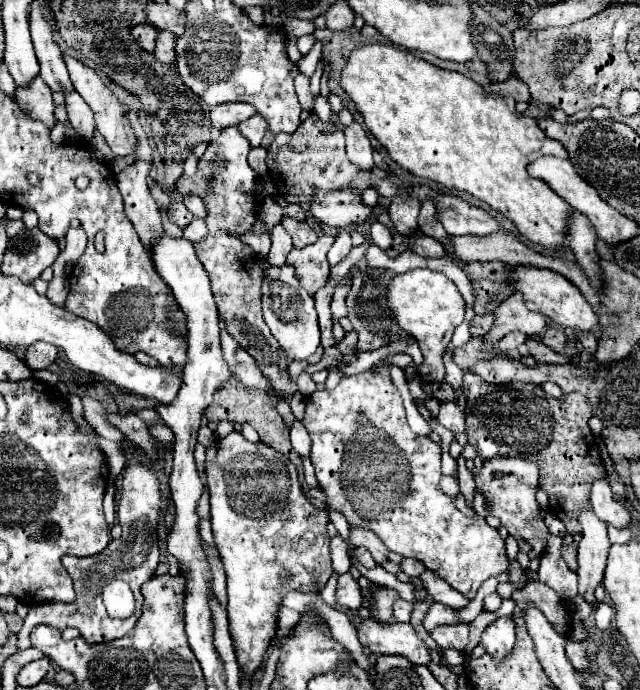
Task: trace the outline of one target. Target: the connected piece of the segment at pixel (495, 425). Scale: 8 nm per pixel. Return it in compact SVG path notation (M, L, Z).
M464 374L464 396L466 396L466 436L468 444L476 448L482 460L490 460L492 456L516 456L524 460L532 460L540 466L540 488L548 494L550 506L548 510L556 514L570 534L580 532L578 516L584 510L584 504L590 502L590 488L596 480L606 478L606 468L600 458L596 440L592 430L588 428L588 418L592 416L592 406L580 396L564 394L562 400L546 394L542 386L534 384L506 384L498 388L496 384L488 384L480 380L476 374Z

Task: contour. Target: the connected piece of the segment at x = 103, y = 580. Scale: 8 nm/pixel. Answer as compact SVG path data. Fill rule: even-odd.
M126 442L124 454L126 454L126 470L122 472L122 498L118 504L118 524L122 526L122 538L112 540L108 548L96 556L88 558L64 556L62 564L74 580L76 600L72 604L60 604L54 600L44 604L32 604L28 616L24 618L24 626L18 632L18 650L30 648L30 632L38 624L48 624L58 630L66 630L68 626L78 628L84 642L94 646L126 636L138 622L142 614L140 586L154 576L154 570L160 562L156 526L160 516L162 494L160 494L158 476L150 468L142 466L140 454L132 442ZM114 582L126 584L128 592L102 590Z

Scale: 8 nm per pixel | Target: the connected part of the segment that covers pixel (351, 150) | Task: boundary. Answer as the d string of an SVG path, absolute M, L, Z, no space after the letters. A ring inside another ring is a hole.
M352 122L350 126L344 128L344 134L346 134L346 152L348 152L348 158L356 166L360 166L364 170L372 170L374 168L372 146L370 146L370 140L366 136L366 130L358 122Z

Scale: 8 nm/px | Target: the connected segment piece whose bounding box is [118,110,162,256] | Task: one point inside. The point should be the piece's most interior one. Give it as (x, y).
(141, 210)

